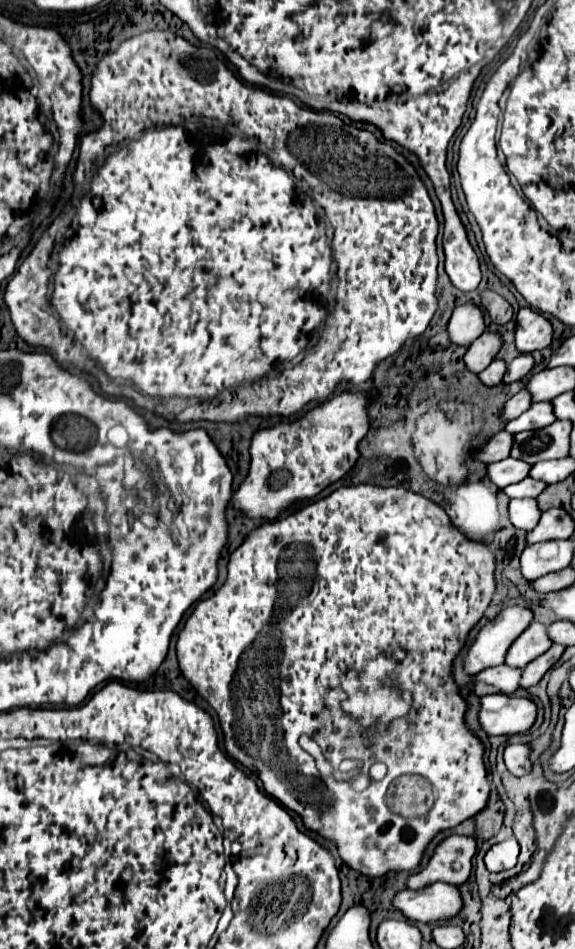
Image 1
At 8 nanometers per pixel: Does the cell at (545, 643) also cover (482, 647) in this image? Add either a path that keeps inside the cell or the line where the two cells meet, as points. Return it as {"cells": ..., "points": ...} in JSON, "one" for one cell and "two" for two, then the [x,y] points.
{"cells":"two","points":[[505,662],[506,653],[510,645],[517,641],[520,635],[535,620]]}

